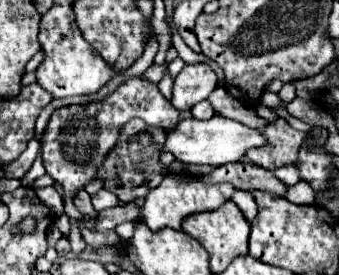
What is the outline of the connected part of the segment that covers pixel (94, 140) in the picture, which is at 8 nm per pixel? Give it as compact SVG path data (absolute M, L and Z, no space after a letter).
M144 74L138 78L124 80L112 94L98 102L90 104L70 104L56 108L48 120L48 126L42 136L42 162L46 168L46 174L50 174L54 180L58 180L64 186L64 206L66 214L70 216L70 244L74 252L84 250L84 240L80 236L80 230L76 228L76 220L82 218L82 214L76 212L72 204L72 196L76 190L84 188L88 182L92 182L98 176L98 168L104 164L110 150L118 144L122 126L132 118L142 118L146 124L152 124L156 128L172 128L180 120L180 112L164 98L158 84L150 82Z

